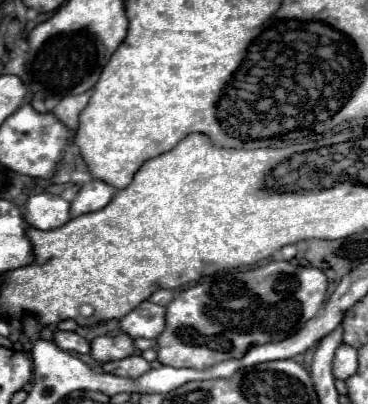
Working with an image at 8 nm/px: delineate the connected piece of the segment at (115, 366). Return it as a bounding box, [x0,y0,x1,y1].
[99,355,151,379]

